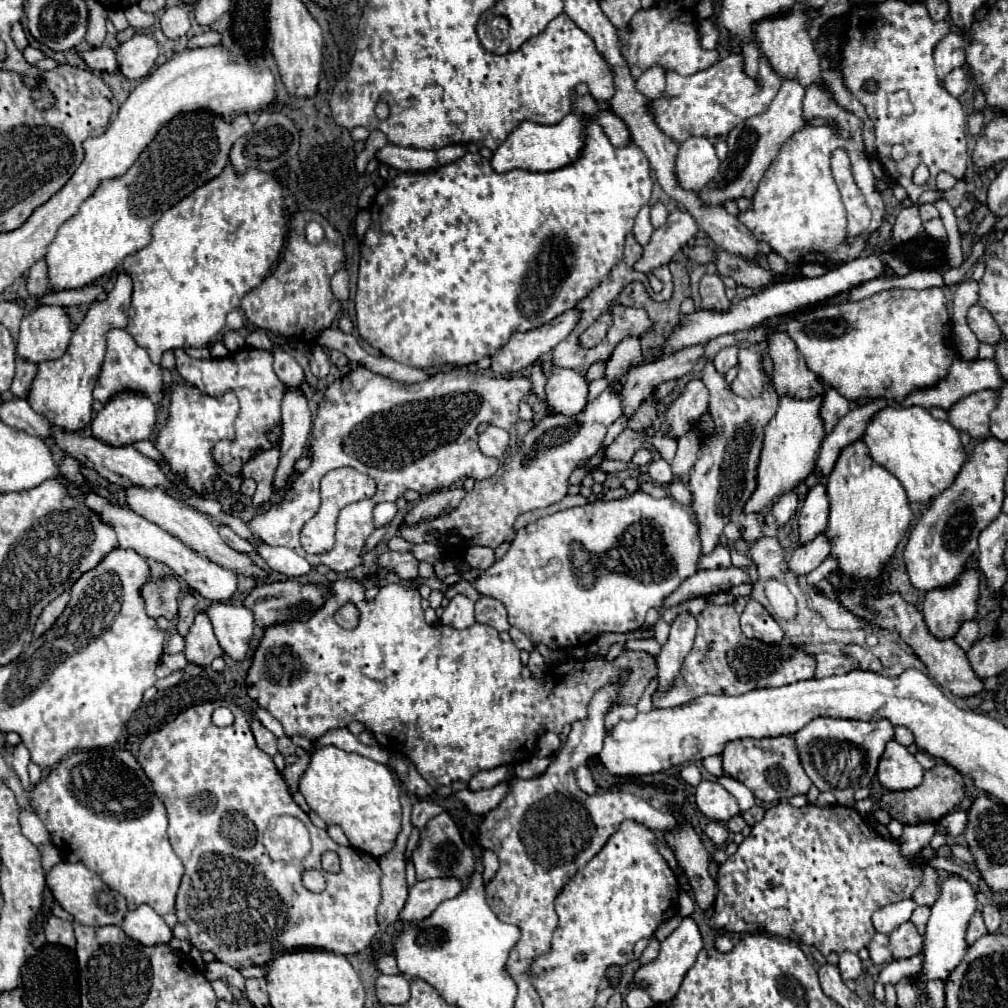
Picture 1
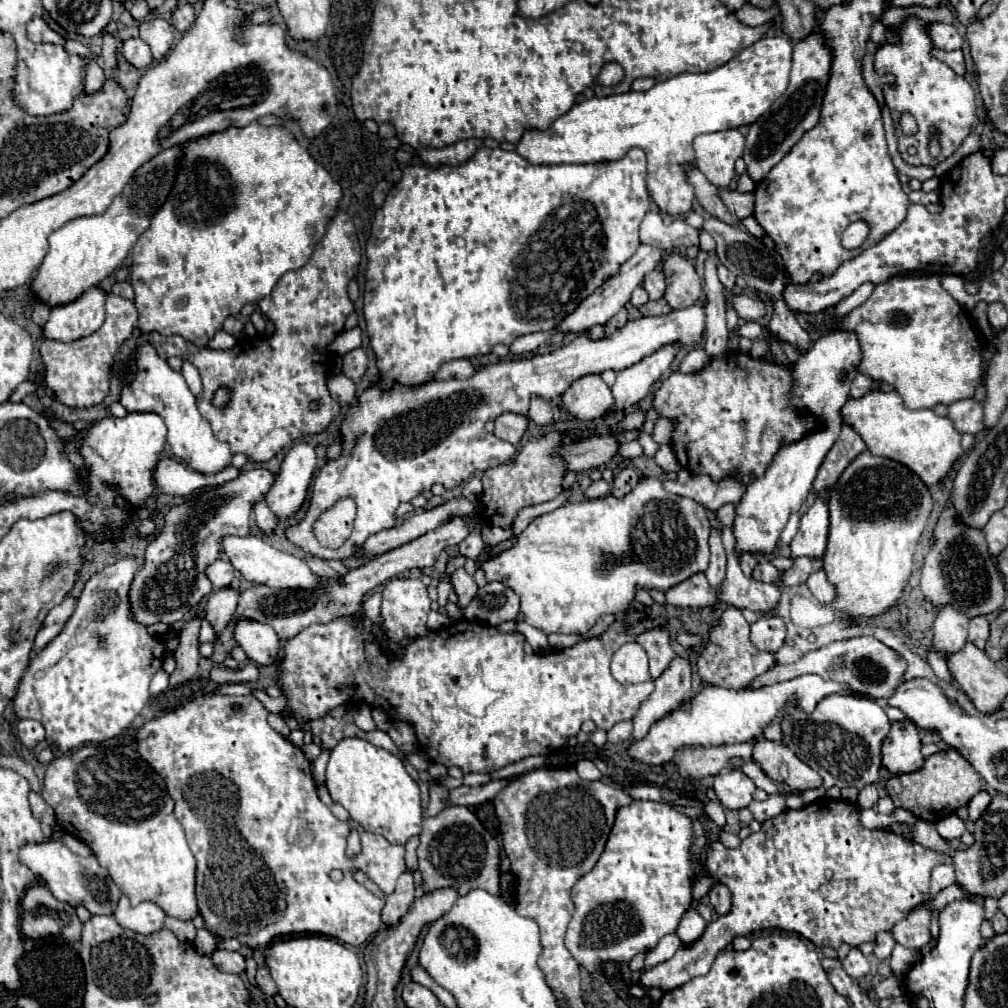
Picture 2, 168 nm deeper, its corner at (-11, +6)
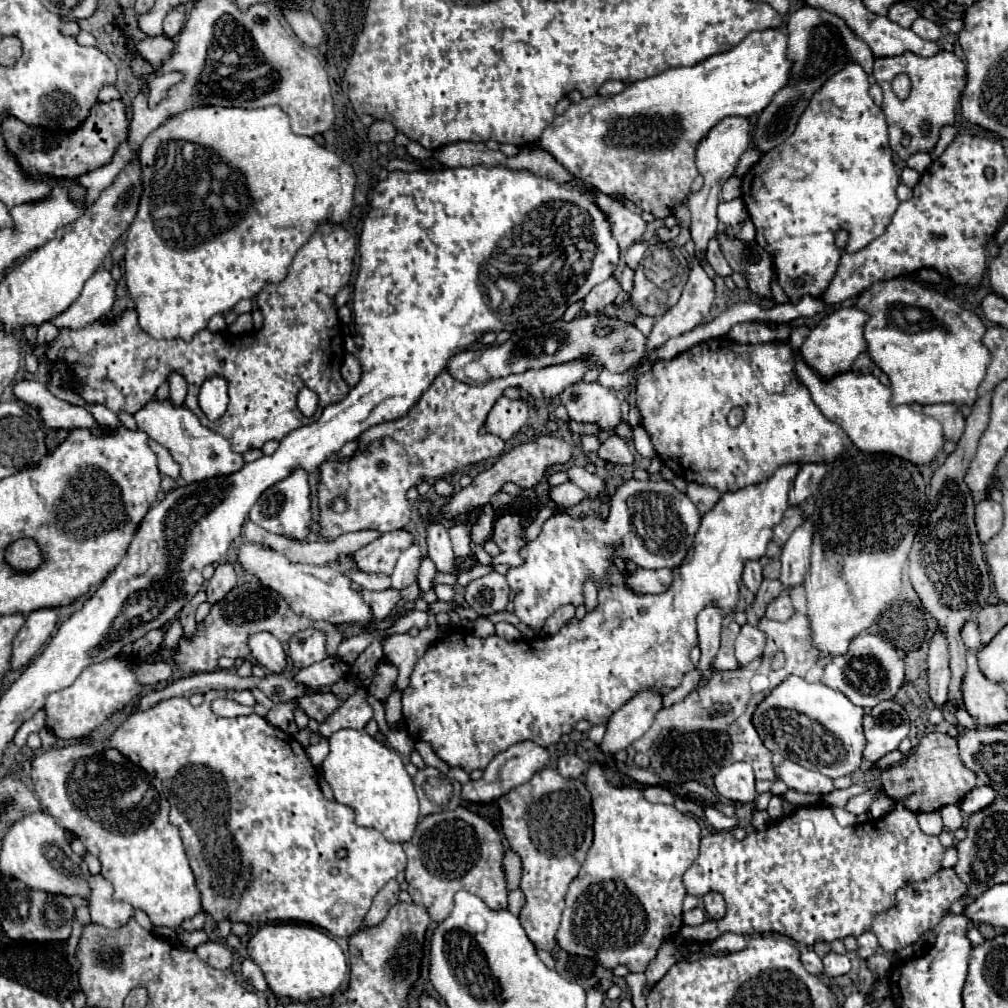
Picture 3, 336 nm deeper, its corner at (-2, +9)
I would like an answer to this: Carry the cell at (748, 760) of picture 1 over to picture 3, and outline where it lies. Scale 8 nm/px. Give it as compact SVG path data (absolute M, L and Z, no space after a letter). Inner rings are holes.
M791 760L781 762L775 766L775 774L779 780L787 784L787 788L797 790L797 792L809 792L809 794L829 794L833 790L833 780L819 774L811 772Z

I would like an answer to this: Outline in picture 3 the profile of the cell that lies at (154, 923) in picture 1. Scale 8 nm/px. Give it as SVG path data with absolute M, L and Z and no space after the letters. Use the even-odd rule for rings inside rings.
M91 876L91 898L87 906L91 912L91 922L115 930L125 926L135 914L131 904L113 900L113 886L103 876Z

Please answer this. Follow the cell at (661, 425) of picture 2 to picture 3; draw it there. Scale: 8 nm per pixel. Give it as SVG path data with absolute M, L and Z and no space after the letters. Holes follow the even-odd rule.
M643 426L635 428L635 436L633 436L633 444L635 444L635 450L643 456L643 458L653 458L655 456L655 448L649 440L649 434Z

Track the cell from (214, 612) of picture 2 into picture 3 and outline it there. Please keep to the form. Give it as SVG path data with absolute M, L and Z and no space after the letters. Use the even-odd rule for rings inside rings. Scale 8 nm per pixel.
M219 564L215 568L213 578L207 584L207 602L209 604L217 604L221 598L225 598L225 594L237 584L237 576L231 564Z

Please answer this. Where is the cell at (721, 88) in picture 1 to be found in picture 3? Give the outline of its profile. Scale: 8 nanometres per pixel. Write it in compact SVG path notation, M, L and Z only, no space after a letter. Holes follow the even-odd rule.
M779 30L751 32L729 52L715 54L695 66L671 68L657 76L627 84L627 88L615 96L597 94L569 104L561 116L553 118L531 148L549 152L573 176L583 178L603 194L621 194L641 210L663 220L673 214L673 210L691 192L691 184L699 174L695 168L695 148L699 140L727 116L751 118L759 114L787 84L789 72L791 62L787 60L787 36Z

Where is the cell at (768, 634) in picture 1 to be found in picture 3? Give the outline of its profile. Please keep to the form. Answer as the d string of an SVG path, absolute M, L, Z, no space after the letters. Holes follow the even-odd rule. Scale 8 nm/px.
M751 624L741 626L741 632L735 642L735 654L739 658L739 664L743 666L743 664L751 662L753 658L761 656L765 642L767 642L767 634L763 630L759 630L757 626L751 626Z

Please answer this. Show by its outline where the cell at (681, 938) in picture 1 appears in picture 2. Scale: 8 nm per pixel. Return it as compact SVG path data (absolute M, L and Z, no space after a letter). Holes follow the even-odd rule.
M690 909L690 911L686 911L686 915L682 917L676 935L680 937L680 941L682 941L684 945L688 945L688 943L696 941L696 939L702 935L702 931L706 929L706 925L708 925L708 923L706 923L694 909Z

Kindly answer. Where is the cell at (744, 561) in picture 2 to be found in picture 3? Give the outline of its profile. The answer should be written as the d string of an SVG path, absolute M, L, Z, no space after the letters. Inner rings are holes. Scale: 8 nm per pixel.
M759 560L745 562L745 568L743 568L743 584L751 592L757 592L761 580L763 580L763 576L761 576L761 564L759 564Z

